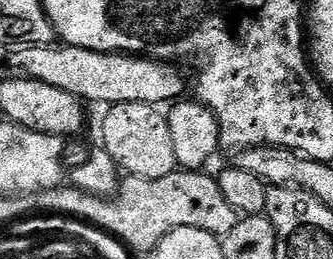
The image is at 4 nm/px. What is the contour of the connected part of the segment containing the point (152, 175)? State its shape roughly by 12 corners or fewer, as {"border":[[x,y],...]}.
{"border":[[149,103],[106,111],[101,147],[120,172],[176,171],[166,114]]}

